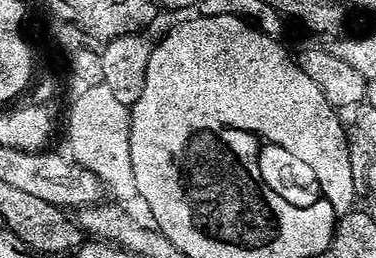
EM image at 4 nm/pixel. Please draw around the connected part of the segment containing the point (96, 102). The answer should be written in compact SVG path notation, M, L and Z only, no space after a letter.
M103 82L96 87L83 87L80 92L71 103L71 112L65 115L70 158L94 173L120 204L131 205L139 199L137 180L133 178L133 157L129 157L131 112Z

